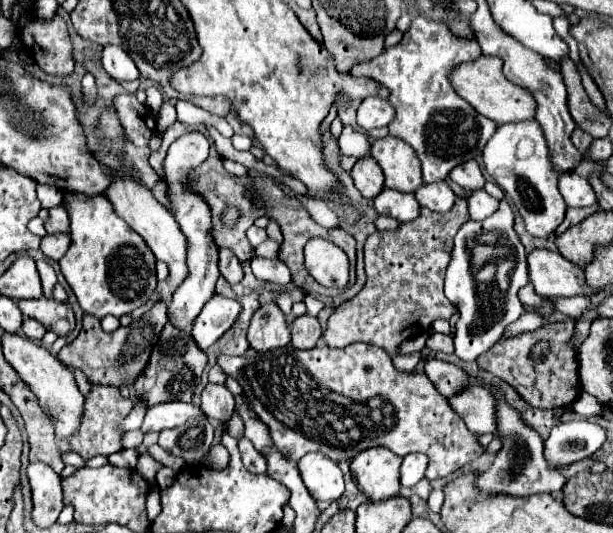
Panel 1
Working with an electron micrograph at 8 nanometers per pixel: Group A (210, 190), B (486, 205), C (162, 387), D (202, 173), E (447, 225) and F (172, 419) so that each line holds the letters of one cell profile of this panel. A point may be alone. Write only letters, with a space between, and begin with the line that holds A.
A D
B
C
E
F

